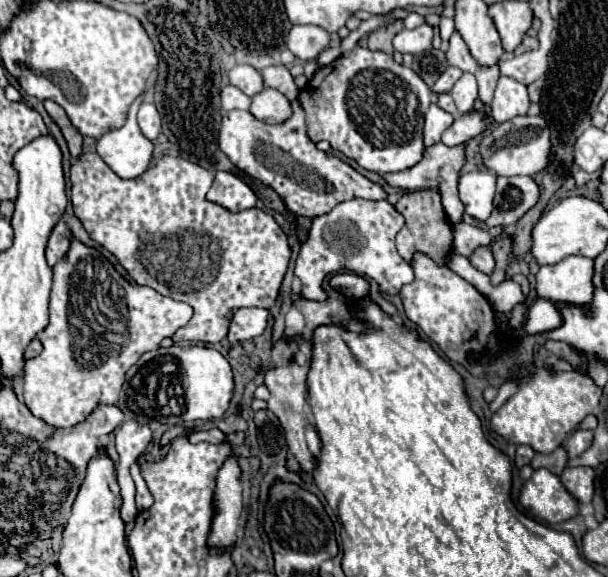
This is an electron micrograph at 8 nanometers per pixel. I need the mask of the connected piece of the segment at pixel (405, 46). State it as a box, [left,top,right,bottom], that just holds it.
[393,24,433,54]

